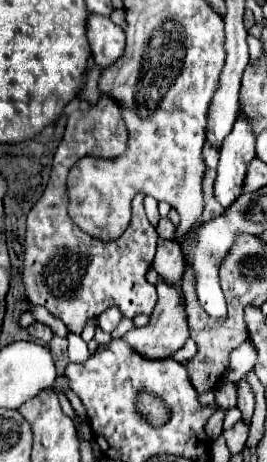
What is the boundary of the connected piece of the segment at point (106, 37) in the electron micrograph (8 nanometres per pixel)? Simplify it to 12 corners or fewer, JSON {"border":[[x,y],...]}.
{"border":[[89,16],[87,38],[97,66],[125,54],[125,32]]}

